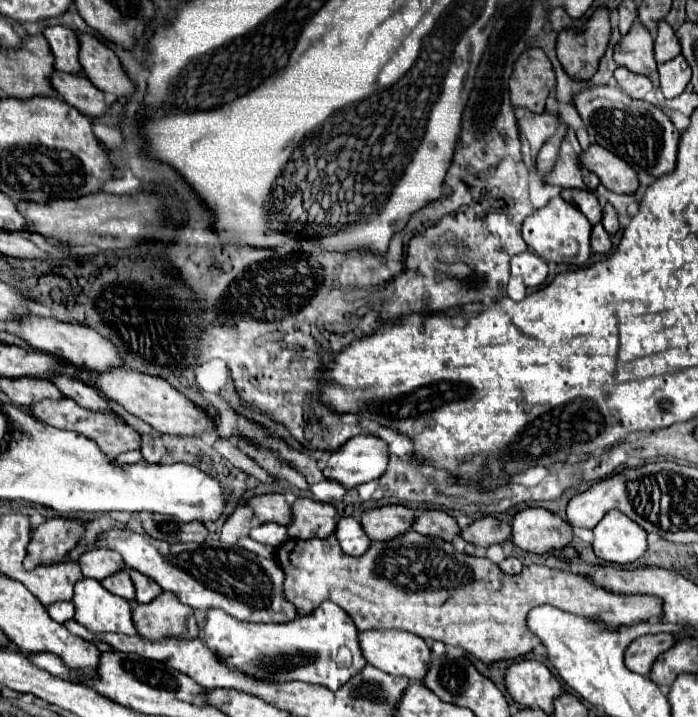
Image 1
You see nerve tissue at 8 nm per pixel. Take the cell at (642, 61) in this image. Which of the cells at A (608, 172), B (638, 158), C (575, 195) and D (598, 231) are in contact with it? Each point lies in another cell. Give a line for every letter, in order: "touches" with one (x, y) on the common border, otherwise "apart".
A: apart
B: apart
C: apart
D: apart

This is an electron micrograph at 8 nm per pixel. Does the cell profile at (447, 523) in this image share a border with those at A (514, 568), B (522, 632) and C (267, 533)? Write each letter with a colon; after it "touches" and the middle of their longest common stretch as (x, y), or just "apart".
A: apart
B: touches (430, 535)
C: apart

